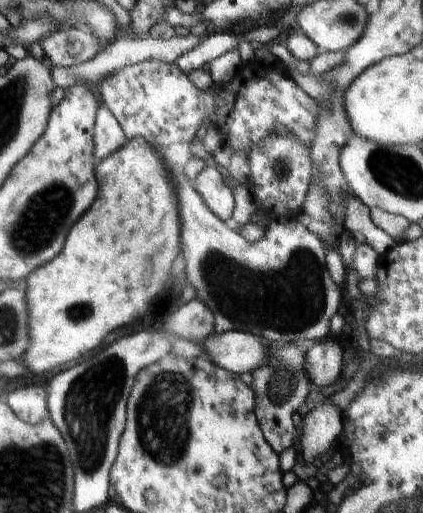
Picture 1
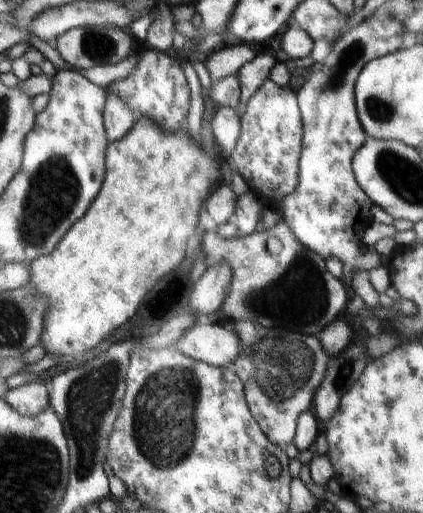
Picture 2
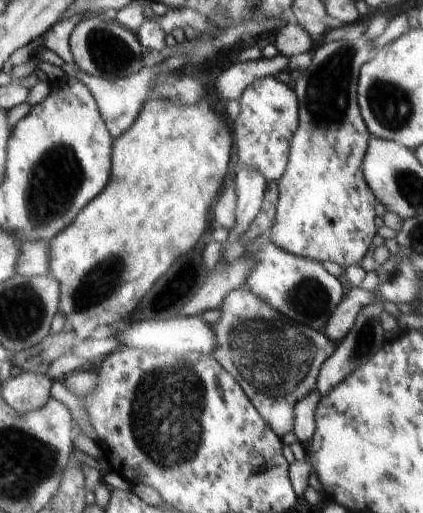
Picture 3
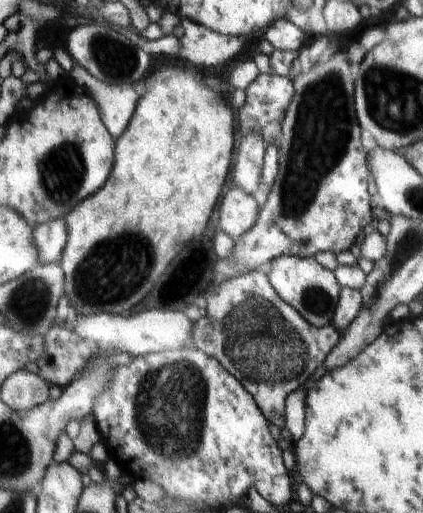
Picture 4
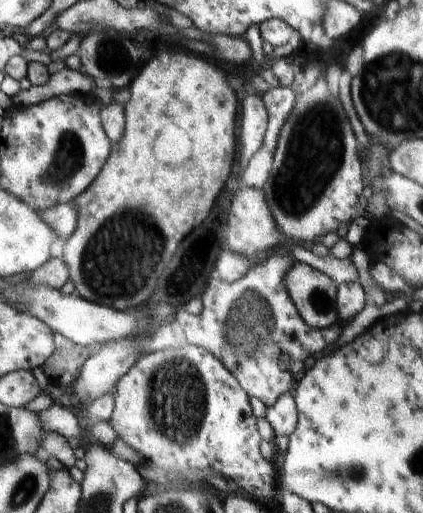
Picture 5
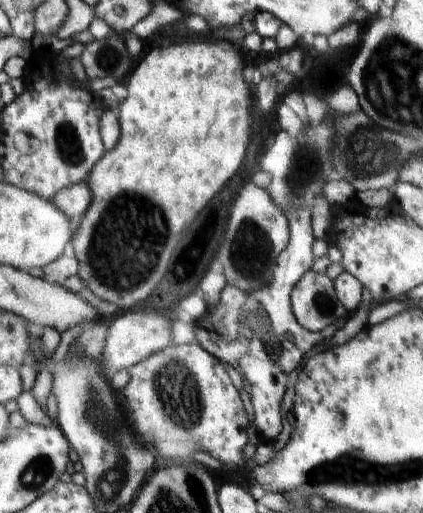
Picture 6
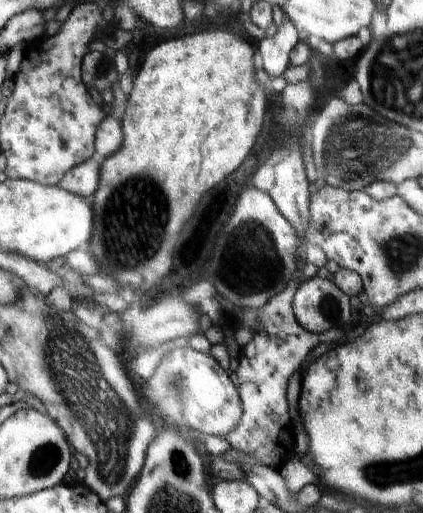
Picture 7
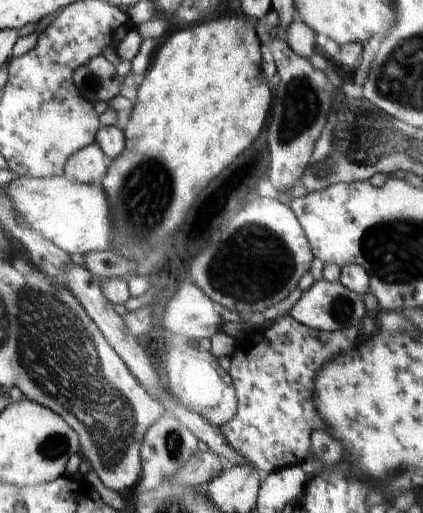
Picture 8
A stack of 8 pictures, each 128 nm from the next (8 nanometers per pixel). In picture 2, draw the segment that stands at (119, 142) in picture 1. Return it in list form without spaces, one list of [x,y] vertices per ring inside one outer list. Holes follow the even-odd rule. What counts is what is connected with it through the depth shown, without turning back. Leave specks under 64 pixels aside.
[[[113,84],[104,88],[106,93],[105,107],[103,110],[103,123],[105,133],[109,142],[120,140],[134,126],[136,116],[124,104],[122,99],[119,99],[110,91]]]

